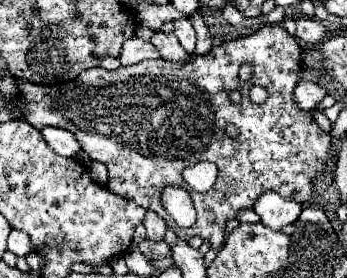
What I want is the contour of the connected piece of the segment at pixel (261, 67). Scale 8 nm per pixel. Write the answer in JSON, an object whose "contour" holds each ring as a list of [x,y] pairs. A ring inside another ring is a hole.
{"contour":[[[281,25],[279,27],[263,27],[249,37],[241,37],[229,43],[221,43],[213,47],[205,57],[193,55],[191,63],[173,63],[165,59],[143,61],[131,67],[121,67],[115,71],[107,71],[103,67],[93,67],[85,71],[77,81],[69,85],[29,85],[27,81],[19,81],[21,99],[25,101],[27,121],[35,129],[43,129],[47,125],[61,127],[71,131],[81,149],[95,161],[107,165],[109,181],[107,189],[125,199],[133,197],[133,203],[141,205],[147,211],[159,213],[169,229],[175,231],[177,237],[189,241],[199,235],[211,241],[211,247],[221,249],[225,243],[225,223],[237,215],[243,207],[253,207],[255,199],[267,191],[281,193],[285,199],[293,199],[297,203],[305,203],[313,197],[313,181],[325,169],[325,161],[331,149],[329,133],[321,131],[317,123],[309,119],[309,113],[301,113],[293,101],[293,89],[299,81],[301,71],[301,45],[289,35]],[[249,63],[253,67],[253,75],[249,83],[239,79],[239,67]],[[253,85],[267,89],[267,101],[261,105],[251,103],[249,89]],[[231,91],[239,91],[243,103],[231,103]],[[233,123],[239,127],[239,137],[231,139],[225,135],[225,127]],[[201,161],[213,161],[219,169],[215,187],[207,193],[195,193],[183,179],[183,169]],[[167,185],[183,187],[189,191],[193,205],[197,209],[197,221],[189,229],[177,227],[177,223],[165,213],[161,205],[161,191]]]}

